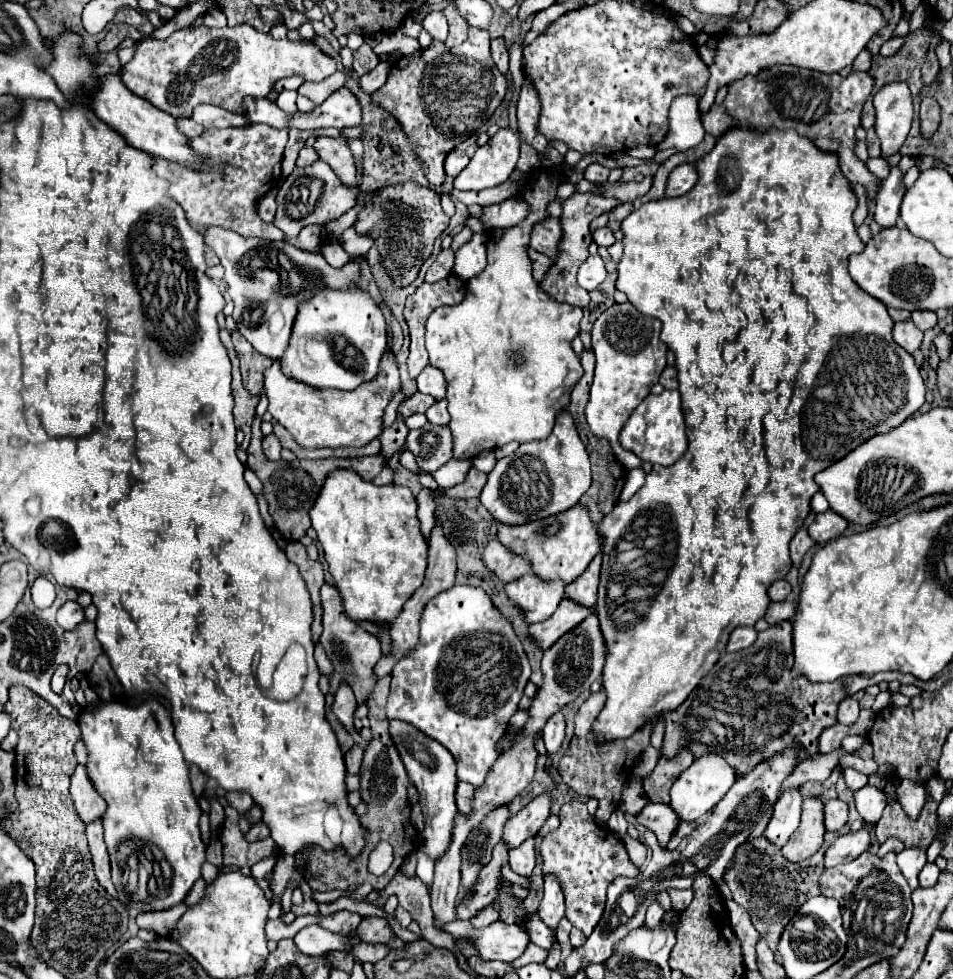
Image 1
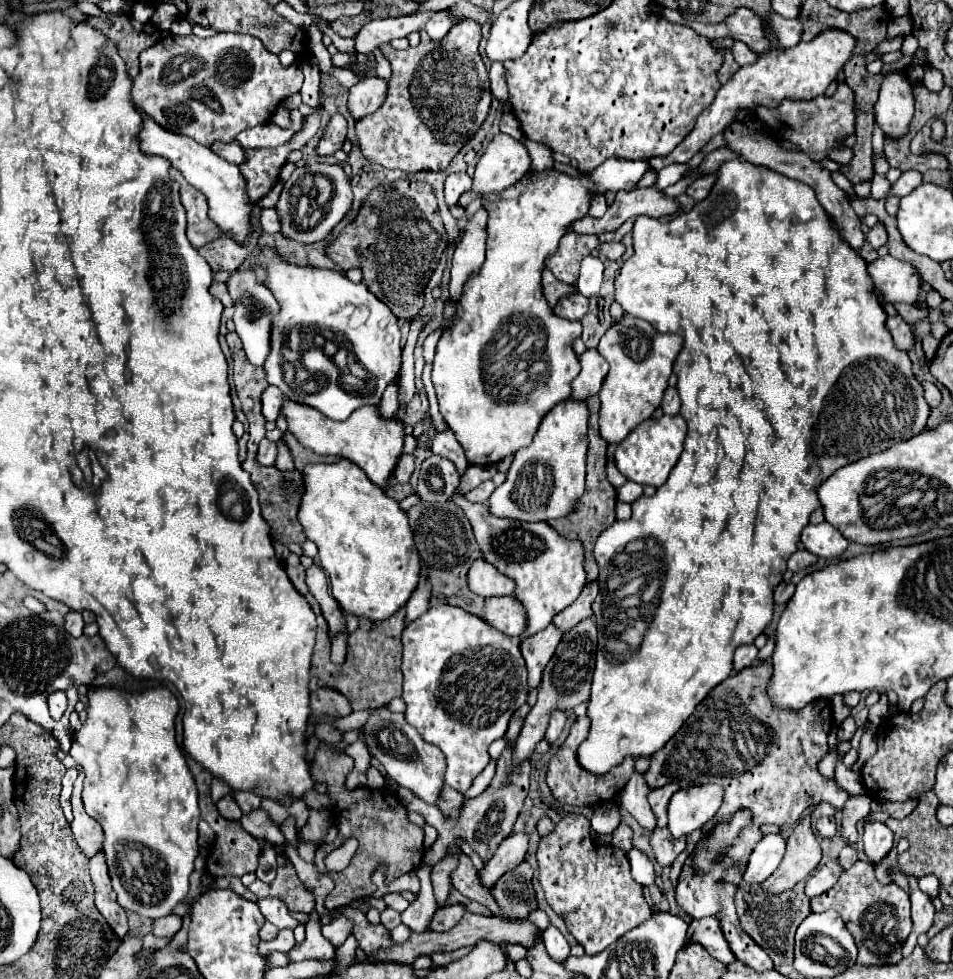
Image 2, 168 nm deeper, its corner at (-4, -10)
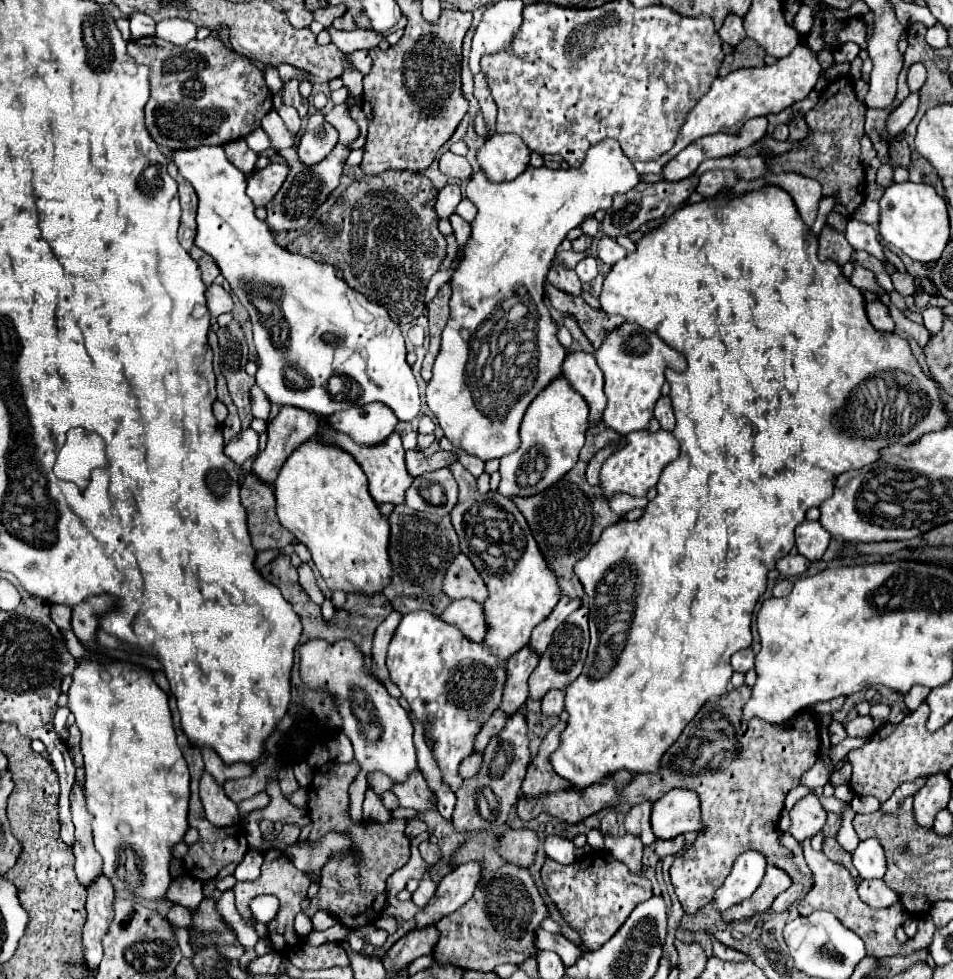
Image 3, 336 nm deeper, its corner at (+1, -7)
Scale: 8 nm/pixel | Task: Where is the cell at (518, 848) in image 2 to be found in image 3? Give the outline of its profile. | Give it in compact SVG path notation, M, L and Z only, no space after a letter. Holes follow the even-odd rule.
M469 861L459 865L451 875L443 877L435 891L435 897L425 905L423 911L417 913L415 917L417 927L433 925L441 917L453 913L463 903L467 903L473 897L473 891L481 879L481 871L483 871L481 863Z

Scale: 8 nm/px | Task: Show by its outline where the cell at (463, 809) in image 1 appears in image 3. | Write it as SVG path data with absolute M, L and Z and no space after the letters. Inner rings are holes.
M419 771L413 773L405 785L395 785L391 791L397 795L401 807L411 807L419 813L437 809L437 795L429 789L425 777Z

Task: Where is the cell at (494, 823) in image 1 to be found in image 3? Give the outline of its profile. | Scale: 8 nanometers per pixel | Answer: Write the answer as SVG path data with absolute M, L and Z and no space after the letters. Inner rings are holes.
M513 713L503 727L503 731L491 737L483 765L477 775L465 779L465 785L455 793L457 805L453 811L453 827L457 833L471 833L471 831L501 831L507 823L513 805L517 803L521 783L525 779L525 771L529 765L529 739L527 739L527 723L523 713Z

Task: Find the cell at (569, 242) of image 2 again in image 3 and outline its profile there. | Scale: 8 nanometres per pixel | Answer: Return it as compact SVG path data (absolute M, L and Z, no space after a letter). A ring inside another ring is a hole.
M563 263L551 265L547 281L551 285L555 285L557 289L565 291L565 293L571 293L571 295L579 295L581 293L581 281L579 281L577 273L573 269L569 269L567 265L563 265Z

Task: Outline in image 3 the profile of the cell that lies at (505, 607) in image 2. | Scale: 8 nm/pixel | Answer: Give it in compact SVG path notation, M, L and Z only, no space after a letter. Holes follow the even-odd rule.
M473 599L453 601L449 605L449 609L445 609L441 619L451 621L453 625L459 625L459 629L463 629L465 637L469 637L473 641L483 641L489 631L487 619L485 619L485 609L481 603L477 603Z

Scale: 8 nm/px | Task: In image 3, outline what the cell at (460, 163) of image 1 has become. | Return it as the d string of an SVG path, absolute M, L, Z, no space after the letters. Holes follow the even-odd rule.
M445 185L437 195L437 205L435 205L437 215L447 219L455 211L459 201L461 201L461 187L459 185Z

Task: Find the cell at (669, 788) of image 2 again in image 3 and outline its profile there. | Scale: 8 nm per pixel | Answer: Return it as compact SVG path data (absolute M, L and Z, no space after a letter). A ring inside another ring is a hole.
M645 801L631 807L623 823L629 833L635 833L641 837L643 845L651 845L655 841L655 835L651 829L651 809L653 809L653 801Z

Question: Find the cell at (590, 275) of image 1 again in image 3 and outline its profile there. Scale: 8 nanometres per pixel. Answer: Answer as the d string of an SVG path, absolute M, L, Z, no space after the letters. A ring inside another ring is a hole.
M587 255L585 259L581 259L581 261L577 263L575 271L577 271L577 275L579 275L579 279L581 279L583 283L591 283L591 281L597 277L597 261L595 261L595 257Z

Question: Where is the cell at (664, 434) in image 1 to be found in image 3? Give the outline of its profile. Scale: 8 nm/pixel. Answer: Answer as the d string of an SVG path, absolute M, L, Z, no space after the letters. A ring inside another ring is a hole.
M649 429L633 431L629 437L625 437L625 445L615 451L601 469L601 487L605 497L611 497L613 493L629 493L643 497L651 487L657 485L661 469L673 461L679 453L679 441L673 437L673 431L659 429L651 433Z

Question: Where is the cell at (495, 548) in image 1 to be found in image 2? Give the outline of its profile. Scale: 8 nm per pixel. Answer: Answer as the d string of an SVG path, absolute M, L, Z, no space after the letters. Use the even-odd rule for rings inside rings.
M478 558L472 562L468 570L468 588L478 596L510 596L514 592L514 582L500 572L496 572L494 566L490 566L486 560Z

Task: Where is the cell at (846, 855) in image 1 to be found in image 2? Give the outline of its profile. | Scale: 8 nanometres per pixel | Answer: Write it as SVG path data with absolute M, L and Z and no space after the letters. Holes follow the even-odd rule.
M838 860L828 862L824 868L816 870L816 872L806 880L804 894L806 894L808 898L814 898L814 896L818 896L818 894L826 892L826 890L828 890L828 888L832 888L832 884L838 880L840 872L842 872L842 868L840 868Z

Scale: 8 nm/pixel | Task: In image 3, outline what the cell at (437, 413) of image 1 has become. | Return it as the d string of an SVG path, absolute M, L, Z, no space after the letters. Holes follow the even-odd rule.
M453 461L449 469L459 485L459 499L451 509L451 521L457 529L461 551L471 557L481 577L485 577L485 585L489 585L489 599L483 603L485 619L489 621L485 645L507 661L509 655L529 643L533 627L559 603L559 579L535 543L535 537L515 503L501 497L497 491L493 491L491 497L477 493L475 477L459 461Z

